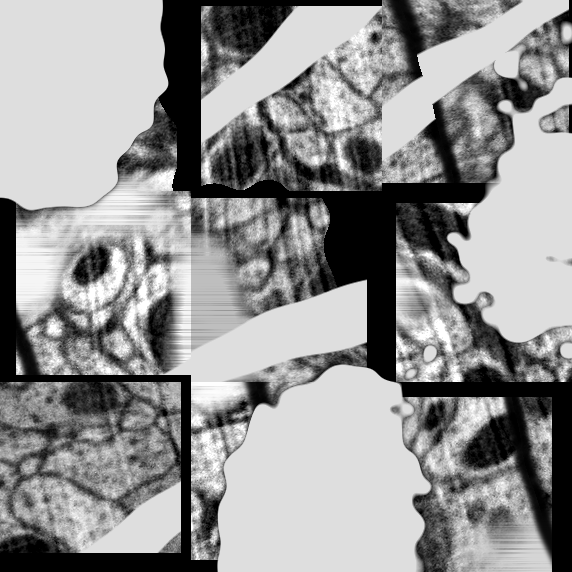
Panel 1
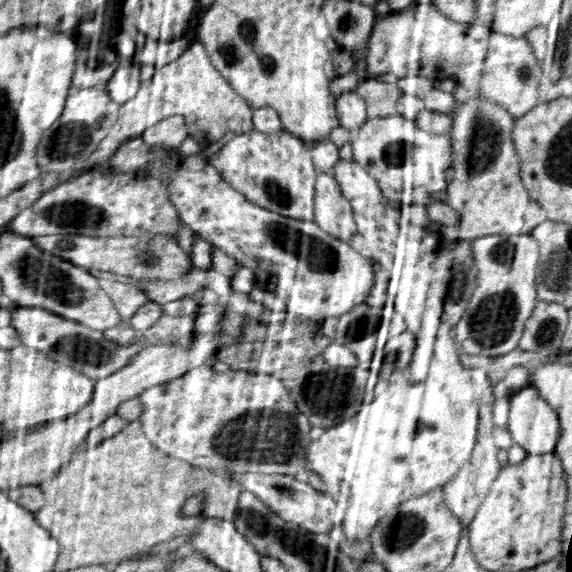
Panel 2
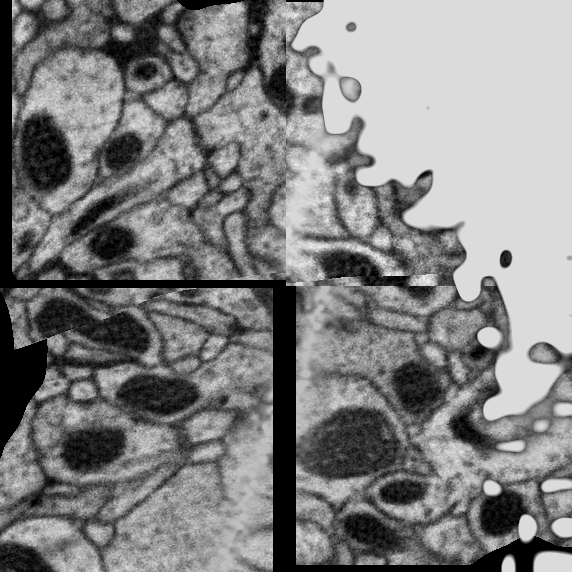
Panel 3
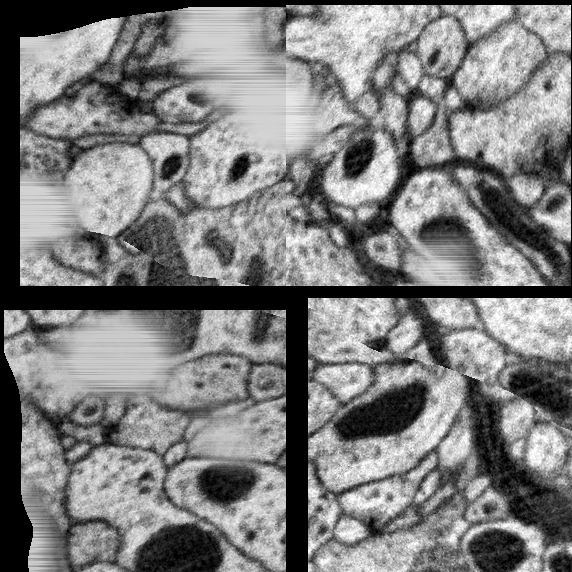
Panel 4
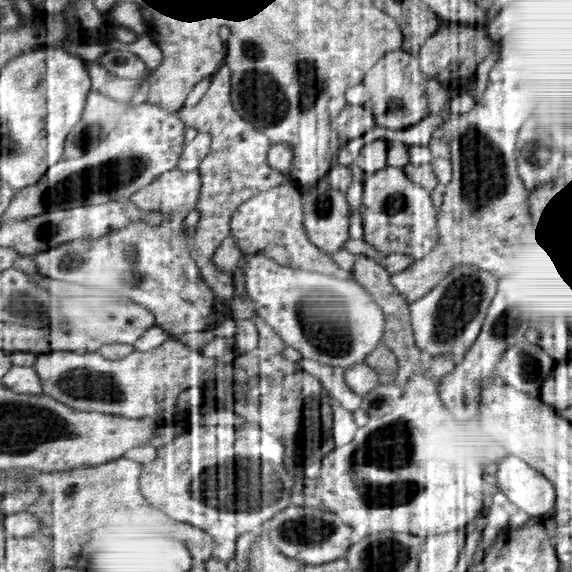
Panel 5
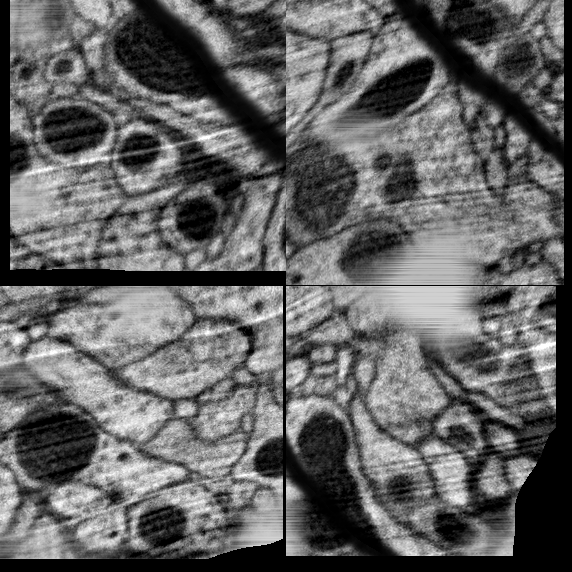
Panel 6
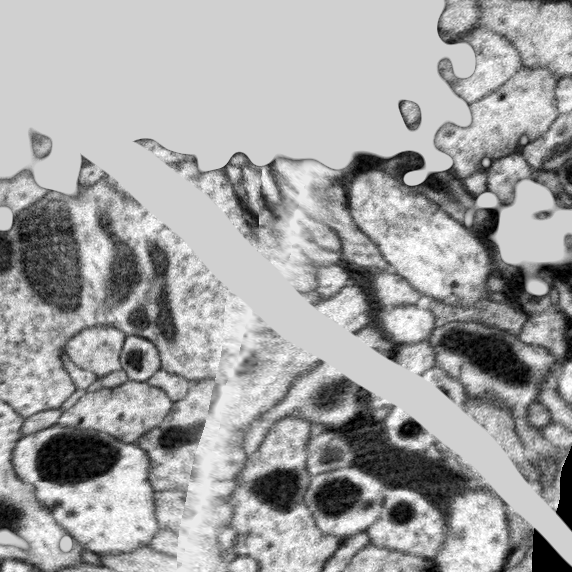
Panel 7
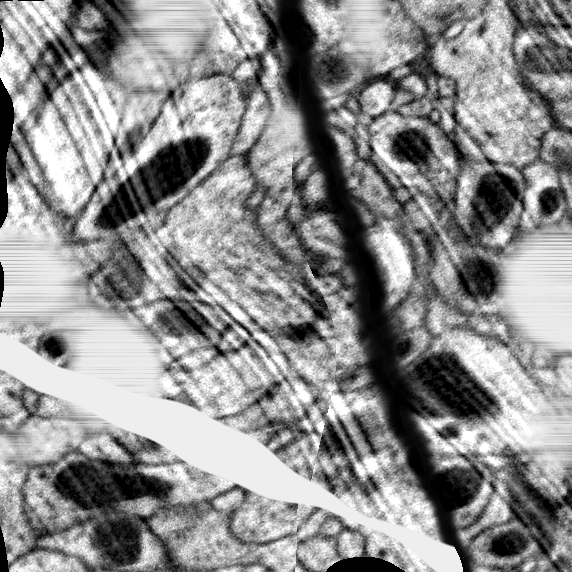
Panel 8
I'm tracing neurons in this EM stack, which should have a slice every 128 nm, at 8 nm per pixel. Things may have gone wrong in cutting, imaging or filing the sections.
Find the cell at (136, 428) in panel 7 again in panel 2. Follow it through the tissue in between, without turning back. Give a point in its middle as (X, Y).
(67, 342)

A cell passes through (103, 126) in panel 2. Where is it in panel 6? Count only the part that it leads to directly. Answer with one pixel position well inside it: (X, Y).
(351, 51)

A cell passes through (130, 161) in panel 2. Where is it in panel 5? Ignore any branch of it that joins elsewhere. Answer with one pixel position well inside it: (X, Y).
(153, 267)

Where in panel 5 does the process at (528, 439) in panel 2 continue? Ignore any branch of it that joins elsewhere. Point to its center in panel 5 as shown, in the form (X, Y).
(531, 493)

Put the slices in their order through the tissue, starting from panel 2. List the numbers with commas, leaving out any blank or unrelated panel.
2, 3, 5, 8, 6, 1, 4, 7

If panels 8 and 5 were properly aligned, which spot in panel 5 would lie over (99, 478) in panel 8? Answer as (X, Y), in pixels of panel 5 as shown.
(25, 418)

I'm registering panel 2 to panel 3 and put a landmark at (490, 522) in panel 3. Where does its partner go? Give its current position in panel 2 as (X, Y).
(393, 537)

